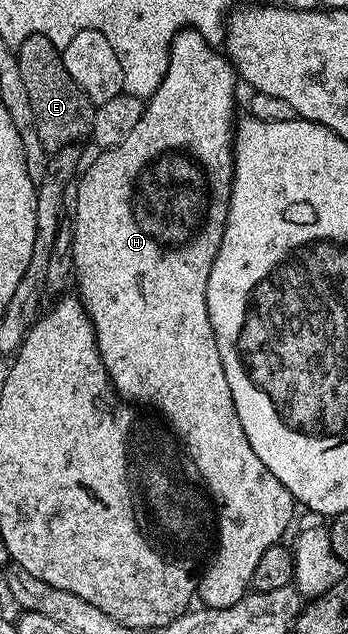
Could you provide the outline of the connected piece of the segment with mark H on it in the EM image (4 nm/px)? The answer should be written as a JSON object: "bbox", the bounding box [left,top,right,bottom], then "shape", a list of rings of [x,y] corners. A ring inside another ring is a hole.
{"bbox":[73,29,294,609],"shape":[[[181,29],[176,38],[172,40],[172,49],[168,52],[166,75],[156,94],[147,98],[142,119],[138,119],[138,123],[134,123],[134,127],[128,132],[126,139],[122,139],[122,143],[118,143],[112,149],[103,150],[99,154],[100,158],[88,170],[85,168],[79,174],[78,207],[73,227],[74,285],[80,288],[78,290],[80,302],[83,303],[84,310],[92,320],[100,358],[106,367],[108,378],[112,381],[113,390],[125,402],[135,403],[137,406],[153,405],[161,413],[159,416],[170,426],[171,432],[178,438],[184,452],[188,454],[188,458],[192,460],[196,470],[199,471],[200,480],[206,486],[215,508],[216,505],[220,508],[218,544],[215,546],[210,564],[205,568],[198,582],[199,604],[210,609],[230,607],[234,603],[238,603],[238,599],[242,599],[245,593],[249,592],[258,558],[266,551],[266,547],[277,544],[283,538],[280,536],[287,531],[288,524],[292,521],[292,508],[294,508],[290,491],[286,487],[282,487],[282,483],[278,483],[278,479],[274,479],[274,475],[266,467],[266,463],[262,463],[262,459],[258,459],[258,455],[254,455],[254,447],[250,447],[250,439],[246,439],[246,431],[242,431],[242,419],[238,419],[238,411],[234,407],[232,388],[226,379],[222,355],[218,355],[216,330],[210,323],[210,311],[206,299],[210,267],[214,267],[214,255],[218,255],[218,247],[224,238],[224,224],[228,218],[230,199],[232,198],[232,180],[234,179],[232,142],[234,140],[234,122],[238,117],[238,112],[236,113],[236,85],[238,86],[238,74],[232,68],[232,63],[227,56],[208,45],[204,36],[196,29]]]}

